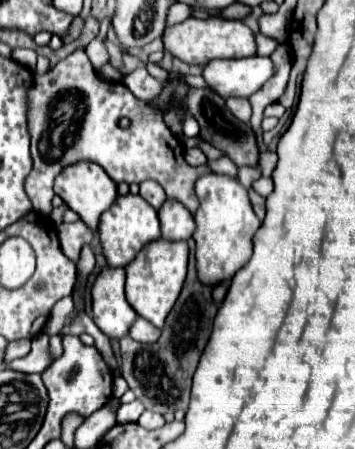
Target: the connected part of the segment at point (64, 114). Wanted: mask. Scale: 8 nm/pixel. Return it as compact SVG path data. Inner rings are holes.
M76 50L68 58L60 60L52 70L46 74L36 74L34 84L28 90L28 130L32 138L32 160L34 168L32 174L28 176L26 190L28 196L32 198L32 206L40 214L50 214L52 212L52 198L54 198L54 178L68 166L90 160L96 162L98 166L104 168L104 172L116 182L126 182L126 184L142 184L144 180L154 180L158 182L166 196L170 200L182 202L190 212L198 208L198 198L194 194L194 182L196 178L208 174L208 166L190 166L184 160L184 148L182 142L172 136L172 132L166 128L162 118L140 118L140 102L122 82L106 82L102 80L96 70L92 68L88 56L84 50ZM128 116L130 126L120 128L120 118Z

